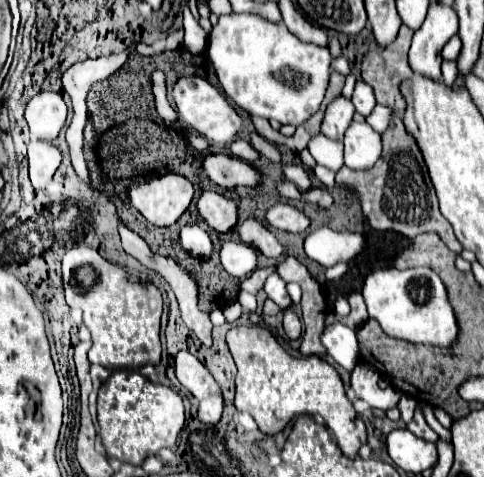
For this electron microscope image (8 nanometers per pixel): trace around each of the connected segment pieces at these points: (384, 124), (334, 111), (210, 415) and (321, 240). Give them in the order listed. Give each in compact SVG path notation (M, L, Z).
M376 105L374 107L374 111L370 113L370 117L366 117L366 121L368 121L368 125L374 129L374 131L378 131L378 133L384 133L384 129L388 129L388 125L390 125L390 121L392 121L392 109L390 107L386 107L386 105Z
M338 97L326 109L326 115L324 115L324 121L322 121L322 133L328 139L342 141L348 125L352 123L352 115L354 115L352 101L346 99L346 97Z
M188 351L176 355L178 381L198 399L198 419L204 425L216 425L222 417L222 393L216 379Z
M320 227L306 235L304 253L324 267L334 265L338 259L354 259L364 251L366 239L360 233L336 233L328 227Z

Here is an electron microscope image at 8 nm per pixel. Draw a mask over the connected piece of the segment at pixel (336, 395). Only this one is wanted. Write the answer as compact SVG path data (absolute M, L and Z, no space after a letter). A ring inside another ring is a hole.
M234 325L228 335L228 347L238 367L236 375L236 409L254 417L266 435L280 433L296 415L320 415L334 433L338 447L348 459L354 459L366 443L366 427L346 397L338 371L322 357L292 357L276 337L260 325Z

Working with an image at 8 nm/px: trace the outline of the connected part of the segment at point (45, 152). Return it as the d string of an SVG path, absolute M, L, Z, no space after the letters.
M30 141L28 145L30 181L36 189L44 189L62 161L62 153L48 141Z

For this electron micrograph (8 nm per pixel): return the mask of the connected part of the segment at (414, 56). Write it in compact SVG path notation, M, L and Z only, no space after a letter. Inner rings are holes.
M430 5L426 21L414 33L410 47L410 67L414 73L442 81L442 47L458 33L456 11L448 5Z

